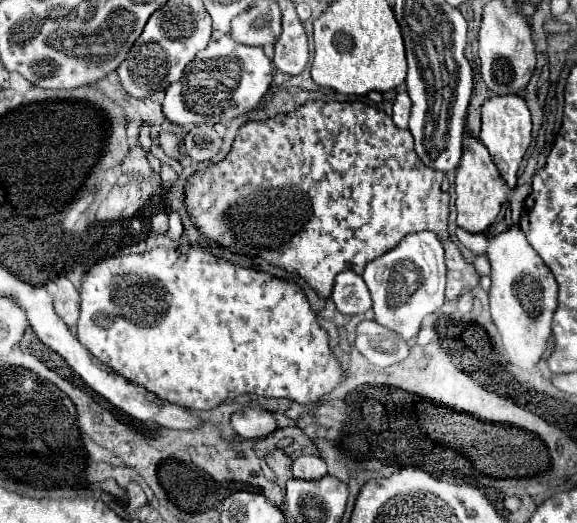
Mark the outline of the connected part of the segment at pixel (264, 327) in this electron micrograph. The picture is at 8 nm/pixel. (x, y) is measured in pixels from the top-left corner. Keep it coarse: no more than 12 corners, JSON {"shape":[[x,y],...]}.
{"shape":[[197,244],[83,276],[79,342],[183,408],[347,378],[295,282]]}

